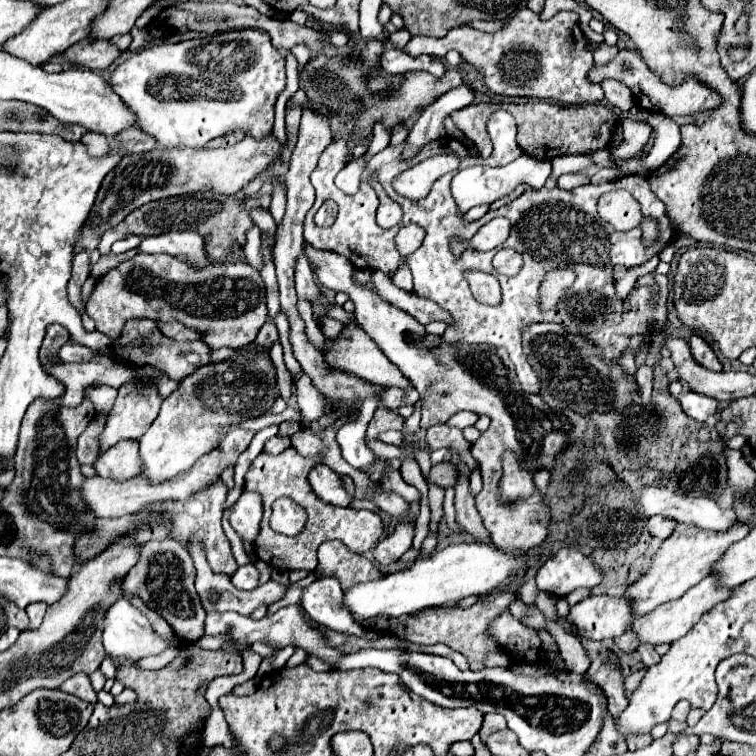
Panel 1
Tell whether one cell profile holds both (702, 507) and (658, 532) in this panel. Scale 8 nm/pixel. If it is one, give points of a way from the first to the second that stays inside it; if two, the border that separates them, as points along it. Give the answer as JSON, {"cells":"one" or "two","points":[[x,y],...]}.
{"cells":"two","points":[[648,517],[653,517],[656,515],[668,516],[669,518],[676,520],[678,523]]}

